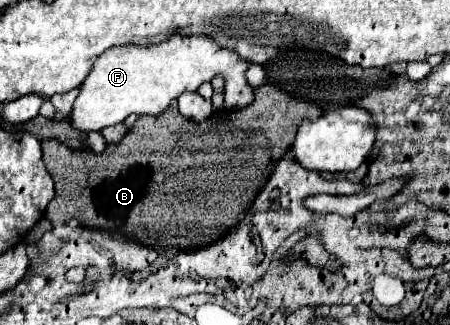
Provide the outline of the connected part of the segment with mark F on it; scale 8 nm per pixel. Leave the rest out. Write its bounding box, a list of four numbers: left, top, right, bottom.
[69,35,253,133]

